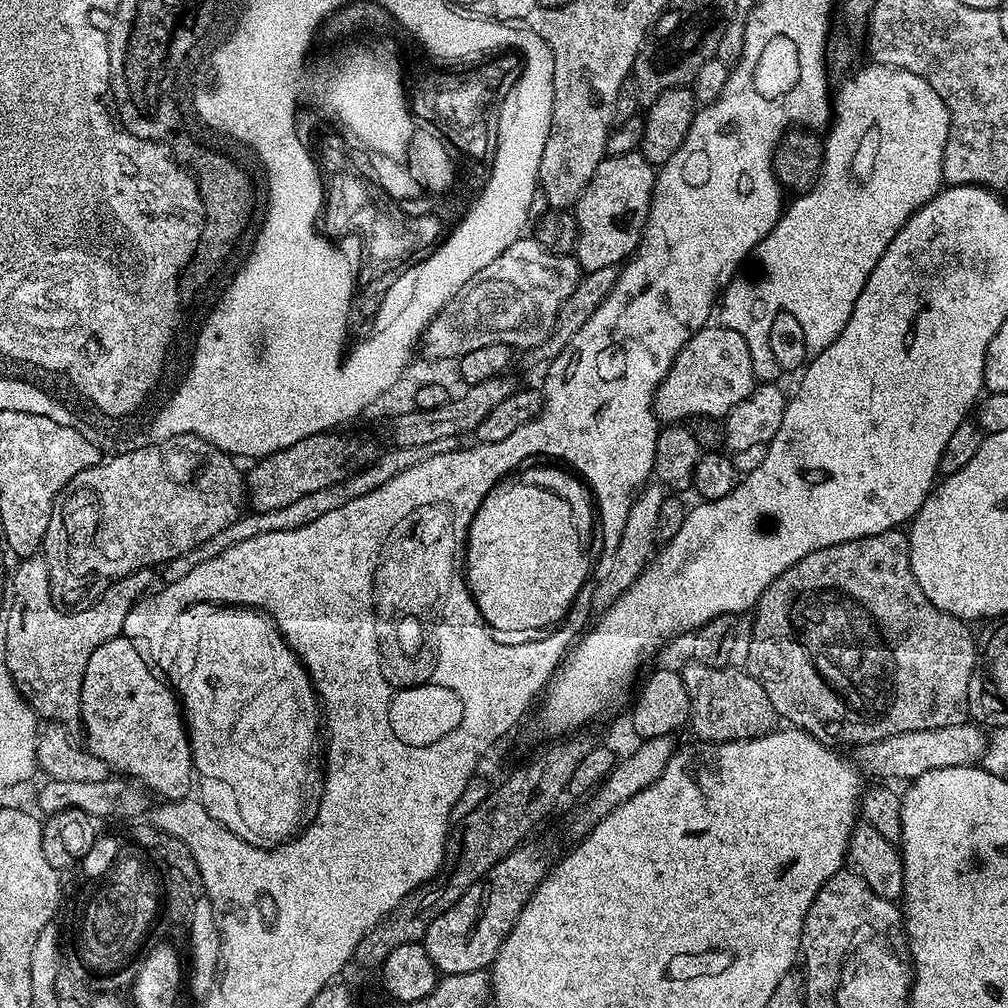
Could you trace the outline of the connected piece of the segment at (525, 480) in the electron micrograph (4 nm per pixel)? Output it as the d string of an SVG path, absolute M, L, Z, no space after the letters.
M560 466L548 467L552 468L525 467L523 470L517 470L505 476L499 484L495 484L486 494L486 498L480 503L474 514L471 526L468 527L464 579L468 581L468 589L482 614L485 624L496 634L504 634L500 632L536 634L549 626L559 625L567 617L576 597L585 591L584 583L588 580L588 555L592 552L592 536L594 540L594 500L589 489L571 471Z

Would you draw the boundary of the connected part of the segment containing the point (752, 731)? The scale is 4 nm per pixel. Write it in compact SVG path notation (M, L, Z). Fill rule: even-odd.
M696 662L682 668L686 690L692 700L690 728L700 732L699 739L709 744L725 744L735 740L753 740L777 727L778 717L766 690L747 670L711 668L708 662Z

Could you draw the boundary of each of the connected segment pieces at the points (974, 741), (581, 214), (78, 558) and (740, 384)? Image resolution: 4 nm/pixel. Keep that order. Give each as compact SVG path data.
M965 722L958 726L942 726L938 730L914 730L906 734L894 734L881 740L864 742L857 750L855 759L865 773L868 771L876 776L889 776L892 780L911 782L930 770L975 765L983 757L986 747L985 733L979 731L983 732L975 723Z
M639 151L621 156L605 155L590 178L586 190L576 200L576 251L574 259L585 273L623 265L640 243L640 233L648 220L657 169Z
M175 436L164 444L151 444L149 448L136 448L133 452L122 452L109 456L112 456L109 460L107 457L103 462L95 464L92 468L82 470L68 483L50 514L50 526L44 535L42 555L48 564L52 599L56 601L57 605L68 610L79 610L88 607L90 604L95 604L96 599L105 592L113 580L121 580L124 576L128 576L131 572L136 572L140 568L163 566L169 560L194 550L202 542L214 538L214 534L218 534L218 530L226 530L226 526L230 526L240 519L242 515L240 507L246 504L246 476L243 471L239 472L236 469L237 461L228 453L222 451L221 448L215 448L209 440L203 440L200 436Z
M723 326L699 328L676 355L654 397L654 411L661 421L684 422L694 416L723 418L744 401L758 381L750 362L750 348L738 330Z

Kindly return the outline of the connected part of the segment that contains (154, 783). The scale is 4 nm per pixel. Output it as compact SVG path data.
M123 634L110 642L102 642L102 646L98 646L94 654L90 654L90 662L86 662L86 674L82 678L80 699L82 732L88 735L86 747L89 752L102 758L102 762L106 762L113 773L141 780L165 801L187 800L191 793L188 791L191 788L193 791L194 788L194 765L186 720L175 691L152 673L147 662L149 663L145 653L139 652L134 642L130 642Z

